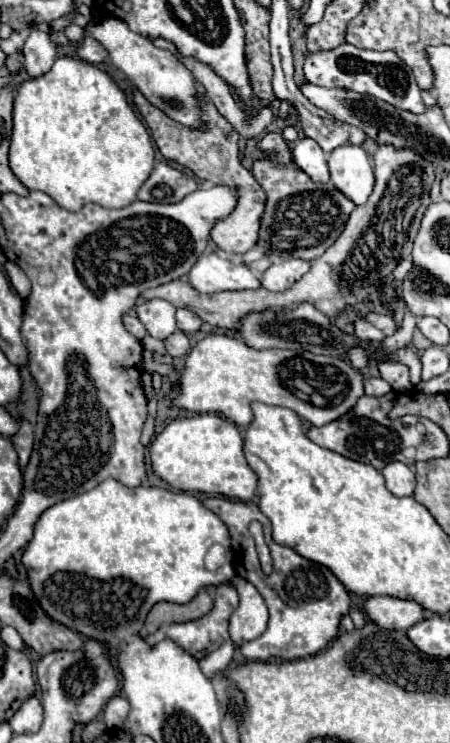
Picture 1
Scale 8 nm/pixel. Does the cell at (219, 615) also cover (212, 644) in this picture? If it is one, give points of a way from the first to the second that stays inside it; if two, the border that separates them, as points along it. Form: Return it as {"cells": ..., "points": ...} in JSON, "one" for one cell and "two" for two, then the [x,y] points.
{"cells":"one","points":[[213,627]]}

